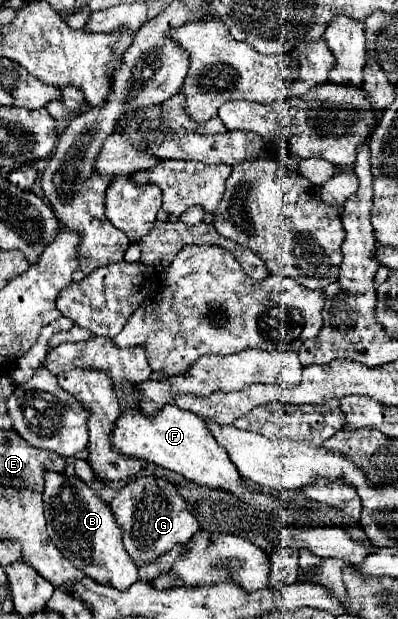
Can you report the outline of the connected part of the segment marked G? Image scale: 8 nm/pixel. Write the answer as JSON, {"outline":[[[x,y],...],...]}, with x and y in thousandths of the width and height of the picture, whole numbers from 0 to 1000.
{"outline":[[[334,772],[284,805],[279,821],[294,834],[294,843],[309,850],[309,879],[339,911],[354,911],[354,905],[379,905],[384,898],[405,898],[425,892],[440,879],[475,876],[485,869],[485,859],[500,856],[500,843],[485,830],[480,814],[420,772]]]}

